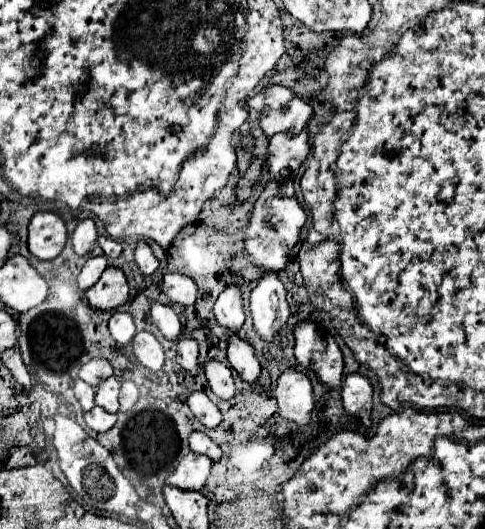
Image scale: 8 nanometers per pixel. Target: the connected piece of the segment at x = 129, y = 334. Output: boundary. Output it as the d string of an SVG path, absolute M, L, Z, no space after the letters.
M115 312L109 320L109 332L119 346L127 346L131 342L131 338L135 336L135 324L133 324L131 314Z

